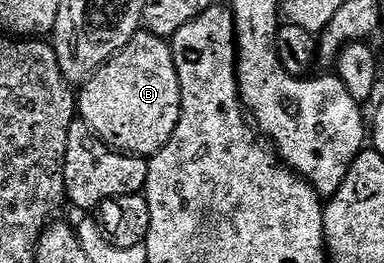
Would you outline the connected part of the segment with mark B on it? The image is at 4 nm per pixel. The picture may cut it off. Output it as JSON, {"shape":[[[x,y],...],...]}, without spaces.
{"shape":[[[139,31],[120,51],[112,56],[88,81],[85,81],[78,89],[78,117],[84,121],[96,132],[97,137],[101,137],[103,141],[110,146],[111,149],[118,149],[122,153],[131,153],[134,157],[142,157],[150,159],[158,151],[162,151],[162,147],[166,147],[166,143],[170,143],[170,135],[174,135],[174,127],[178,127],[178,119],[180,118],[180,108],[182,107],[182,95],[180,94],[180,84],[178,83],[178,71],[174,67],[174,55],[172,54],[171,44],[163,37],[155,37],[153,33],[147,31]]]}

